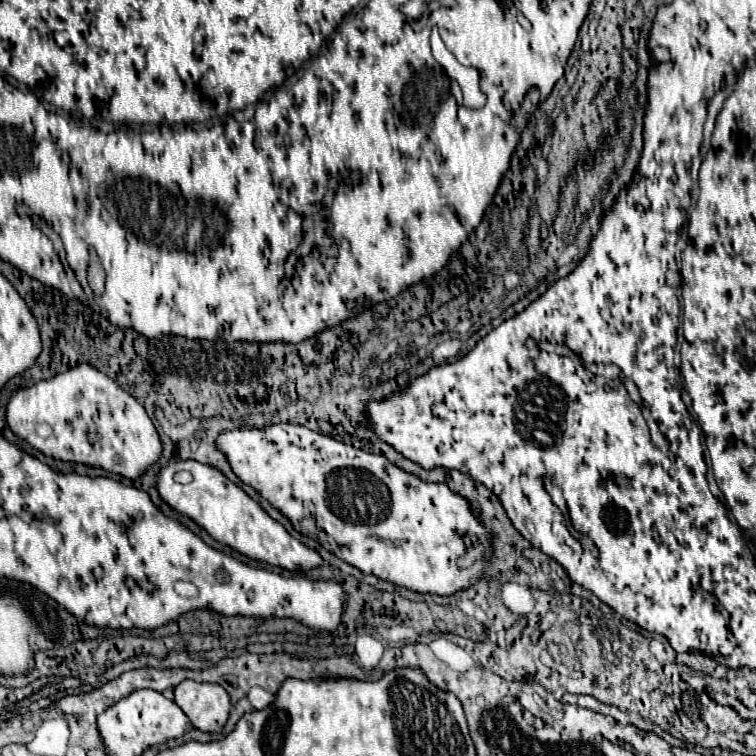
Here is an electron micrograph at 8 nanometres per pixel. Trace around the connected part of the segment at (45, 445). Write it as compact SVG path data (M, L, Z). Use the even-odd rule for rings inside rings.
M87 363L85 367L73 367L49 381L19 389L7 403L7 427L23 441L29 441L31 447L37 439L37 443L41 443L41 453L47 457L81 463L129 479L137 479L161 455L159 435L143 405L105 373ZM67 415L75 415L73 425L55 423L55 435L41 439L41 421L55 421Z

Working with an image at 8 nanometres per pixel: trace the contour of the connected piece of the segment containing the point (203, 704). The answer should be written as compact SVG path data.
M183 681L175 689L175 703L189 717L191 725L199 731L215 733L221 731L231 709L227 691L215 683Z

